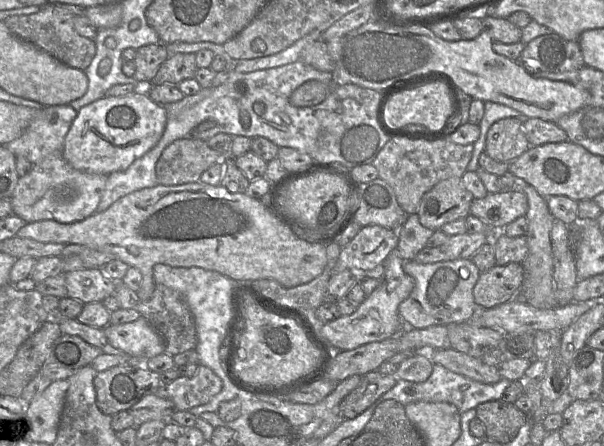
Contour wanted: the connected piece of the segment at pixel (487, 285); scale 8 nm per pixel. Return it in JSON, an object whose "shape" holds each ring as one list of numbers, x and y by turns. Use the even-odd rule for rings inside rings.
{"shape":[[521,263,496,264,489,270,481,272,473,288,477,308,491,309,519,298,522,283,523,266]]}

